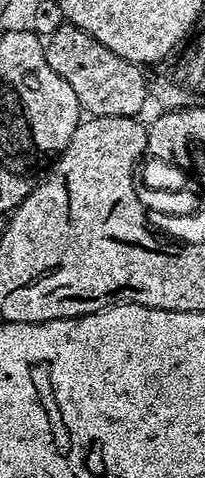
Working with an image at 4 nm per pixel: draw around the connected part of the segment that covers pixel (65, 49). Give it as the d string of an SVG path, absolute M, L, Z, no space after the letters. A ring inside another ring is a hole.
M63 22L61 27L47 36L44 44L47 65L51 65L51 69L67 81L67 85L71 85L75 97L79 97L82 112L90 116L137 117L142 114L140 111L144 109L145 102L150 102L147 75L141 72L144 70L138 64L111 53L107 45L95 41L95 37L83 33L83 29Z

